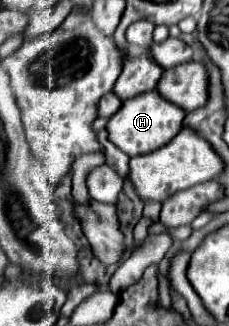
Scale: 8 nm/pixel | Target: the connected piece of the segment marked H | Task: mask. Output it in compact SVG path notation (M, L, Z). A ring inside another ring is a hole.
M143 93L139 97L123 101L119 111L107 121L107 137L113 145L117 145L129 157L151 153L163 145L167 145L179 131L185 111L169 101L165 101L159 93Z

